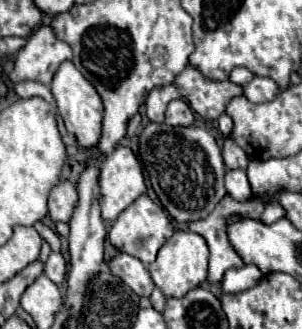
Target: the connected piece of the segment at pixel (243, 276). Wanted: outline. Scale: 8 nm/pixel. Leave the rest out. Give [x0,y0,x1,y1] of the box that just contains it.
[221,265,263,293]

